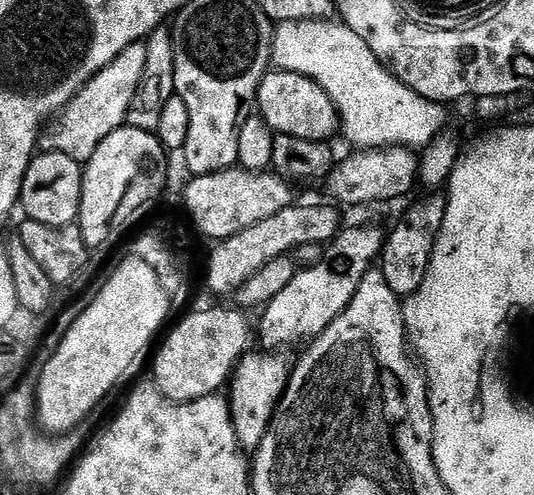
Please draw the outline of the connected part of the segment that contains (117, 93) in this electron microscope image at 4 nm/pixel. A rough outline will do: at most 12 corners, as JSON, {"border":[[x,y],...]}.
{"border":[[138,40],[47,122],[43,148],[87,163],[127,122],[142,83]]}

